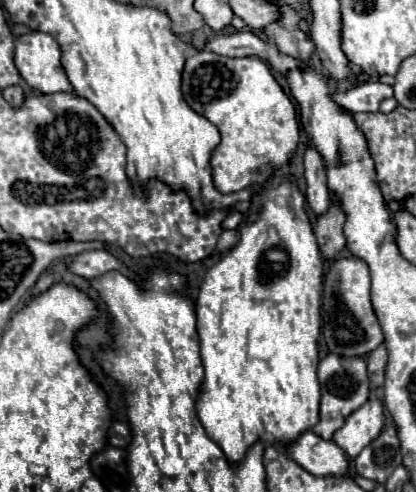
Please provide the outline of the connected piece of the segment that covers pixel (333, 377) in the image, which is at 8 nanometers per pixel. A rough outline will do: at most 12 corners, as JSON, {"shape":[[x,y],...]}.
{"shape":[[326,355],[318,365],[320,421],[332,439],[370,397],[366,361]]}

